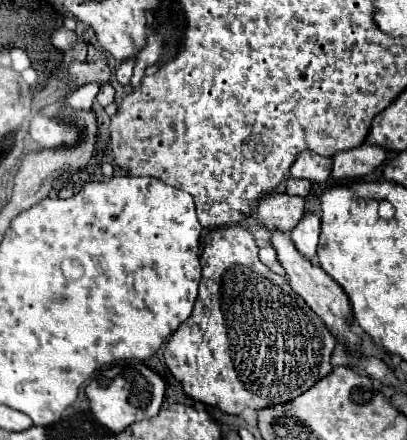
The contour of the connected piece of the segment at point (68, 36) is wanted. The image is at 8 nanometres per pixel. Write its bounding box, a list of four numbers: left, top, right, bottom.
[54,28,76,50]

